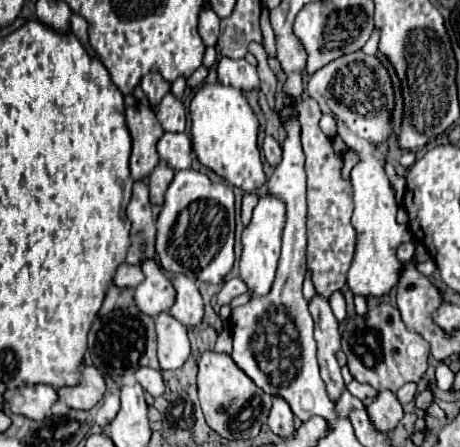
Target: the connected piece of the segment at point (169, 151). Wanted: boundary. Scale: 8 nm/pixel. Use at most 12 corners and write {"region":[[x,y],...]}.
{"region":[[164,132],[158,154],[174,170],[192,164],[184,132]]}

